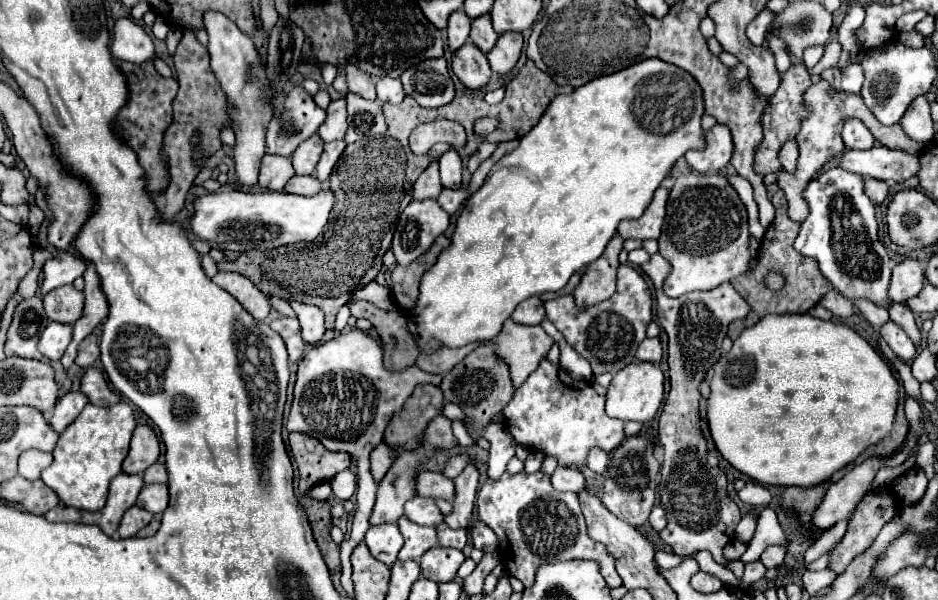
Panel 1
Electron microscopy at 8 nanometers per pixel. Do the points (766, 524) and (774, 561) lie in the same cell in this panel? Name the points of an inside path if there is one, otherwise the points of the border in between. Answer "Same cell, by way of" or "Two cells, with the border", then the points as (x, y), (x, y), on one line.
Two cells, with the border (760, 560), (763, 551), (765, 551), (767, 547), (773, 545), (787, 547)

